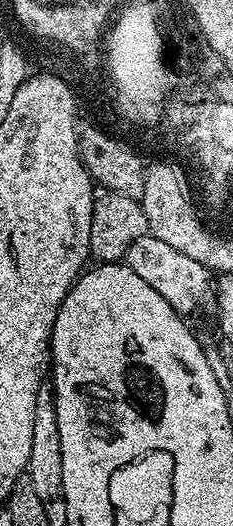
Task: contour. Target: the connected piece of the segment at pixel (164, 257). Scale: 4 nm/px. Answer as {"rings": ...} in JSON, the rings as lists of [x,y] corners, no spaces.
{"rings":[[[145,232],[135,239],[123,262],[131,268],[131,272],[135,272],[135,276],[151,284],[151,288],[155,288],[155,292],[159,292],[159,296],[163,296],[163,300],[167,300],[167,304],[171,304],[173,311],[182,318],[189,320],[200,310],[209,310],[212,306],[214,309],[215,278],[211,271],[199,264],[199,260],[191,260],[191,256],[183,256],[183,252],[163,244],[154,234]]]}

